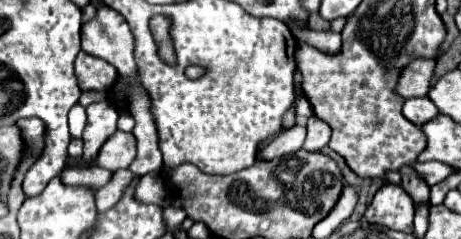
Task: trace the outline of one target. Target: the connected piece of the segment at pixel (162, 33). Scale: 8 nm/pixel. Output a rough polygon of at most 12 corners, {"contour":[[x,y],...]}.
{"contour":[[163,16],[151,20],[161,56],[167,62],[175,60],[169,40],[169,20]]}

